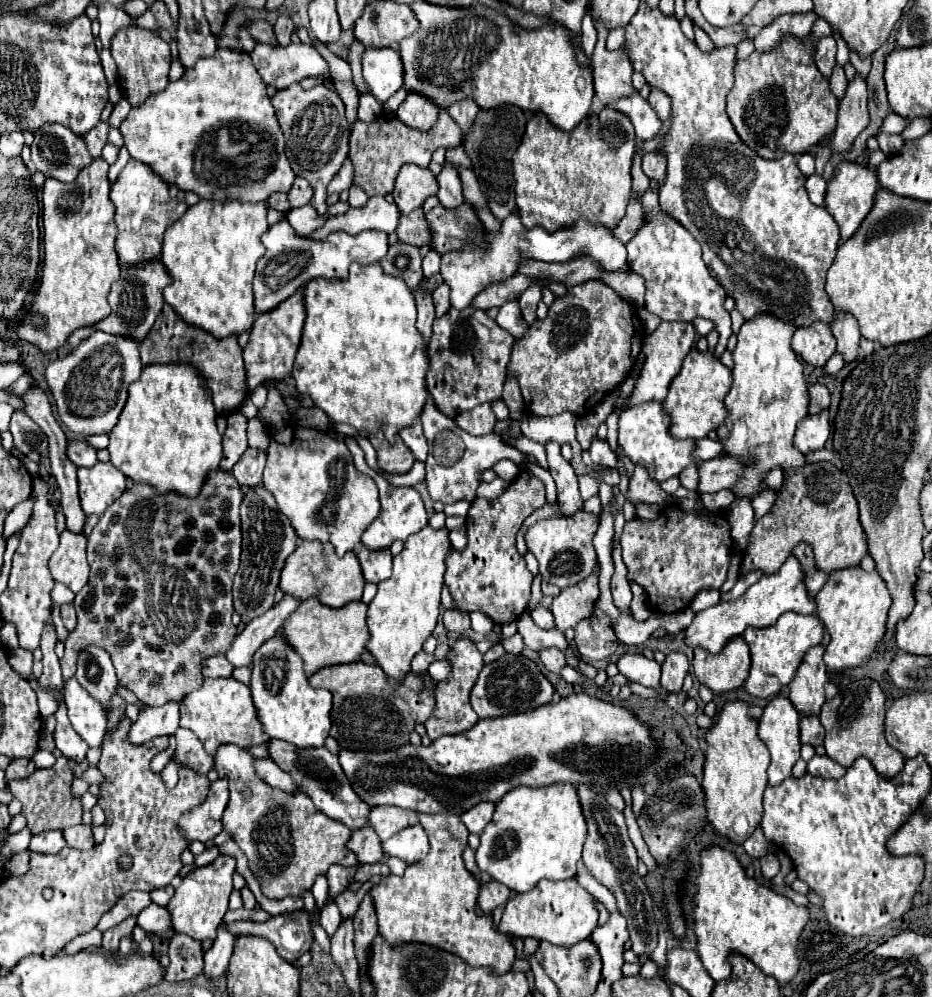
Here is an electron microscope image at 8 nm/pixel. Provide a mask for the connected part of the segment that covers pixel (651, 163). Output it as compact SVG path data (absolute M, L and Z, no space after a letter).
M650 151L650 153L644 153L644 159L642 159L642 169L648 177L652 177L654 181L662 181L664 175L666 175L666 157L660 153L660 151Z

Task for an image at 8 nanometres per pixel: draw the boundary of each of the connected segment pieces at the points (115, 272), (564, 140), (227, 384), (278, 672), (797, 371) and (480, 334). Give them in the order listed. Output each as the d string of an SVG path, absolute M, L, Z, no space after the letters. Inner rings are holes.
M98 157L84 167L74 183L58 183L46 179L44 183L44 267L38 295L30 307L32 319L22 319L18 337L38 345L42 351L62 347L68 335L78 327L94 325L110 315L108 293L120 275L118 253L114 251L116 223L114 205L110 203L108 163ZM66 193L78 193L80 205L62 209Z
M612 107L592 113L574 131L560 131L548 117L536 111L520 147L514 151L516 205L526 229L540 225L548 233L572 225L578 217L616 227L632 197L632 157L636 135L630 119Z
M164 305L154 327L146 335L146 339L140 343L140 357L144 365L148 363L190 363L194 365L208 379L212 401L220 415L228 415L228 411L240 409L240 405L248 397L246 369L244 369L242 347L238 345L238 337L230 335L226 339L214 339L214 335L208 335L208 331L202 331L200 327L188 325L184 319L178 319L178 313L170 305Z
M280 629L254 653L250 681L254 705L264 725L264 733L270 739L284 739L302 749L322 747L332 725L332 695L326 689L310 687L310 681L304 673L302 657L298 655L298 651L294 651L294 647L290 647L290 643L284 643L284 639L286 635L282 635Z
M756 315L750 323L744 323L738 333L738 345L732 351L734 359L734 381L726 397L726 407L730 409L728 419L722 429L718 429L718 439L724 443L726 453L738 457L754 457L754 465L744 477L734 485L734 493L740 497L754 497L762 489L762 479L766 471L780 465L786 469L796 469L804 465L804 455L794 447L796 425L808 415L808 385L804 379L804 363L794 355L792 333L796 327L774 319L774 315Z
M452 307L446 315L436 319L428 343L430 369L426 383L438 411L454 419L458 413L474 409L486 401L498 401L502 397L514 341L516 339L508 331L502 331L502 327L498 327L498 323L482 309L466 307L458 311Z

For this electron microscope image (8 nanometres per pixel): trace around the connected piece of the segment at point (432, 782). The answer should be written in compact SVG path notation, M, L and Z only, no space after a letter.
M572 693L572 695L564 697L558 703L548 703L548 705L536 707L532 711L518 713L518 715L494 717L494 719L480 719L472 729L468 729L464 733L458 733L458 735L440 737L430 747L414 747L414 745L408 745L408 747L400 747L400 751L388 751L388 753L362 753L362 751L340 749L340 765L342 765L342 769L344 769L346 777L350 779L350 785L354 787L354 791L368 805L396 805L396 807L402 807L402 809L412 809L412 811L422 811L422 813L440 813L440 811L446 811L446 813L454 813L454 815L462 815L464 811L468 811L470 807L474 807L474 805L478 805L482 801L494 801L496 803L498 799L502 799L502 795L506 795L508 791L512 791L518 785L544 787L544 785L566 781L566 783L572 783L572 785L578 785L578 783L598 785L600 783L600 787L614 787L618 783L636 779L644 769L648 769L650 765L654 765L658 759L660 759L660 745L658 745L658 741L654 737L654 729L648 723L640 721L626 707L620 707L620 705L614 705L614 703L606 703L606 701L602 701L598 697L592 697L592 695L586 695L586 693Z

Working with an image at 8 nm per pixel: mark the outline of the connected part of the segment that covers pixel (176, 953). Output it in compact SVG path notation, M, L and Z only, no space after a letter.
M174 935L170 941L170 965L166 969L166 981L186 981L202 973L204 949L202 943L188 935Z

